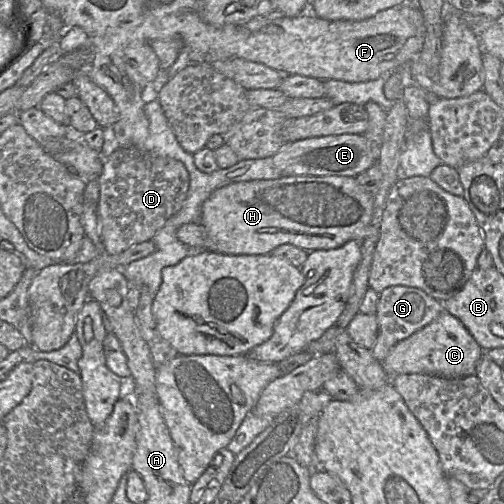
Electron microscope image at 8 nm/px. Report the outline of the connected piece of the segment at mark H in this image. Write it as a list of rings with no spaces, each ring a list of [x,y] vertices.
[[[282,176],[272,180],[254,180],[229,184],[215,190],[204,202],[200,224],[206,229],[207,251],[225,255],[265,255],[283,244],[307,252],[335,249],[348,241],[362,241],[369,234],[374,194],[348,176]]]

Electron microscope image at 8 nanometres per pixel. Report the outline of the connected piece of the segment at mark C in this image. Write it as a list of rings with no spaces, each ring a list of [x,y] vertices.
[[[445,310],[430,324],[397,343],[381,363],[390,376],[428,374],[445,378],[475,375],[476,365],[485,351],[465,326]]]

